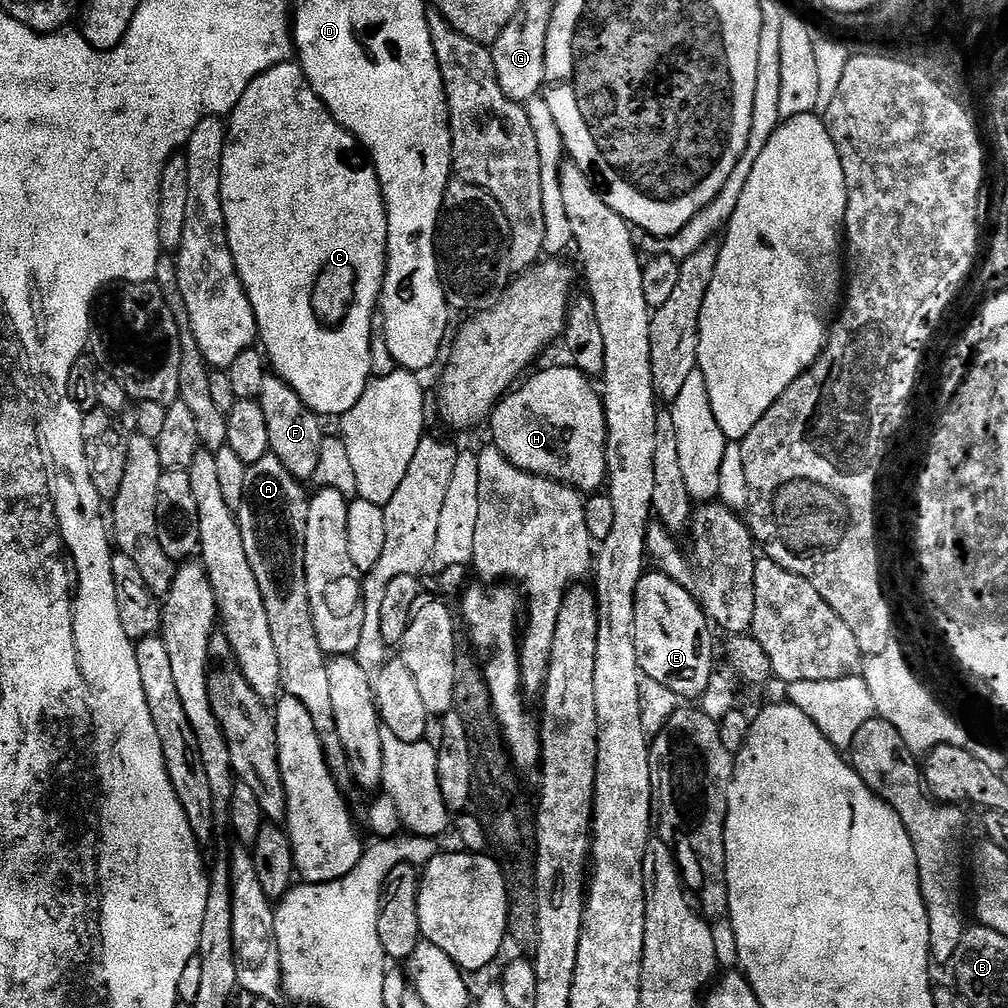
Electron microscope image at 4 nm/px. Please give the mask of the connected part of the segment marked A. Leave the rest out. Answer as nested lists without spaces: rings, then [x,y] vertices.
[[[269,454],[258,458],[258,462],[249,465],[246,470],[246,483],[244,489],[242,489],[242,506],[235,509],[236,521],[239,522],[240,529],[242,530],[242,546],[246,546],[246,558],[250,558],[250,568],[254,572],[254,578],[258,578],[258,590],[262,592],[262,602],[266,604],[266,618],[270,618],[270,634],[274,638],[274,651],[278,654],[278,666],[280,667],[280,687],[287,695],[298,698],[298,702],[302,702],[302,706],[306,706],[306,711],[310,714],[310,718],[314,718],[314,730],[318,730],[320,735],[328,769],[332,771],[332,776],[336,779],[337,784],[347,786],[347,784],[351,785],[353,783],[353,778],[352,772],[348,768],[346,750],[338,738],[338,730],[334,722],[334,705],[330,698],[330,674],[328,673],[329,657],[322,650],[322,646],[318,642],[318,634],[314,630],[310,598],[308,597],[308,587],[306,586],[305,560],[300,560],[300,536],[306,538],[306,518],[308,517],[308,501],[310,499],[309,493],[304,493],[304,488],[305,485],[293,478],[293,475],[286,470],[286,466],[282,465],[282,462],[276,456]]]

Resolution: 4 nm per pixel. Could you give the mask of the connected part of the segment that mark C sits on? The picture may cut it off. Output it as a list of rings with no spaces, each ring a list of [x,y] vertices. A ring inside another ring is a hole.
[[[285,62],[283,64],[275,64],[270,70],[266,70],[262,74],[258,74],[258,78],[254,78],[254,82],[250,82],[250,86],[246,86],[246,94],[242,94],[242,98],[238,98],[238,106],[234,106],[232,115],[226,120],[226,135],[224,138],[224,149],[222,150],[222,214],[226,222],[226,234],[228,235],[228,245],[230,246],[230,254],[234,258],[234,266],[238,270],[238,278],[242,282],[242,286],[248,295],[250,306],[254,310],[254,318],[256,319],[256,335],[258,337],[259,347],[262,349],[271,371],[275,375],[282,377],[287,384],[292,387],[294,394],[298,394],[298,398],[302,398],[302,402],[306,402],[306,406],[315,412],[321,418],[333,416],[339,418],[344,416],[354,406],[354,402],[358,402],[358,398],[362,398],[362,390],[366,390],[370,372],[370,340],[371,340],[371,320],[372,316],[378,312],[378,301],[380,291],[384,289],[384,270],[388,267],[388,215],[386,214],[386,206],[384,205],[384,195],[380,189],[380,179],[375,168],[372,167],[369,157],[358,147],[358,141],[351,132],[344,129],[328,113],[328,107],[318,98],[318,94],[314,94],[314,90],[308,84],[308,79],[304,76],[304,72],[300,69],[299,63]]]

